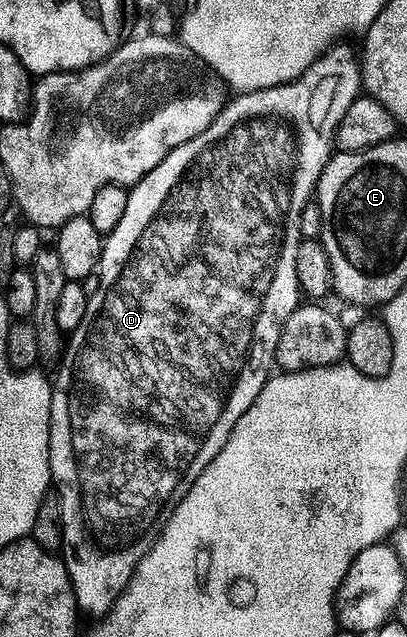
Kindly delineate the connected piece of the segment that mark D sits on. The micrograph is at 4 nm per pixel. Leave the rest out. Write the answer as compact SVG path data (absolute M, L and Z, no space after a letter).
M333 46L329 48L314 63L307 65L304 71L300 73L299 80L293 80L291 84L279 84L266 90L246 92L237 95L235 97L237 100L232 101L231 99L216 115L214 122L210 122L210 126L206 126L206 130L202 130L202 134L198 134L194 138L190 138L190 142L182 142L182 146L170 150L170 154L166 154L166 158L162 158L162 162L158 162L158 166L154 166L154 170L150 170L150 174L146 174L139 182L131 185L128 201L126 202L126 210L122 213L122 219L119 220L118 226L114 226L112 232L107 233L104 240L104 249L100 251L100 266L98 269L100 281L94 290L94 296L88 298L86 314L82 317L82 322L67 337L66 347L63 349L62 359L59 361L59 363L61 362L60 373L57 374L56 380L54 376L52 401L50 402L50 454L48 457L50 458L54 492L60 502L60 523L64 525L62 559L66 570L70 574L76 607L81 613L89 612L90 615L96 616L95 618L102 618L114 606L114 602L124 593L125 586L130 582L130 578L136 569L136 563L148 553L152 543L160 537L160 532L164 529L164 523L170 518L170 514L178 506L178 502L182 502L182 498L188 493L190 486L194 486L198 474L202 474L202 470L206 470L208 463L220 453L226 438L230 438L230 430L234 430L234 422L238 422L238 418L242 418L242 414L246 414L246 410L250 410L254 398L258 398L262 386L273 371L276 347L278 346L278 338L282 334L282 326L286 322L286 318L290 318L290 314L302 300L300 283L296 273L296 255L302 239L300 235L300 215L303 214L305 206L313 199L316 184L320 180L320 172L328 164L329 156L333 155L334 135L338 122L342 120L342 114L346 114L346 110L350 110L352 101L361 95L362 92L357 53L355 51L352 53L350 49L344 47Z

